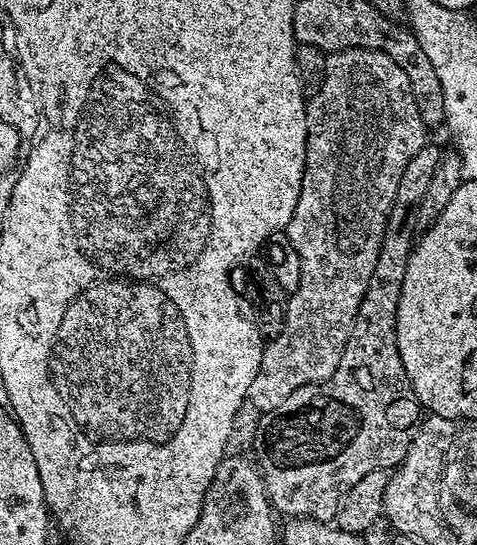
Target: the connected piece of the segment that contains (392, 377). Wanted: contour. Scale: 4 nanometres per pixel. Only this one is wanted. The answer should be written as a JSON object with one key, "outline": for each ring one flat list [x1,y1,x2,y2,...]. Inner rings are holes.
{"outline":[[427,143,420,147,420,151,416,151,416,155,412,155,408,167,404,167,404,175,400,175,400,187,396,187,396,199,384,227,380,255,376,259,376,267,372,267,372,279,368,279,366,294,358,308,350,338,344,347,344,355,340,355,336,371,326,381,292,391,292,395,288,395,280,407,263,416,262,428,258,430,252,453,261,472,262,482,266,485,271,506,279,514,287,513,287,518,333,522,340,507,340,499,344,499,346,492,354,484,360,483,368,471,390,471,401,465,408,447,414,441,424,410,400,359,396,343,396,311,400,307,404,275,408,271,410,256,414,253,416,238,420,233,420,203,424,203,424,194,443,156,444,149,434,143]]}

